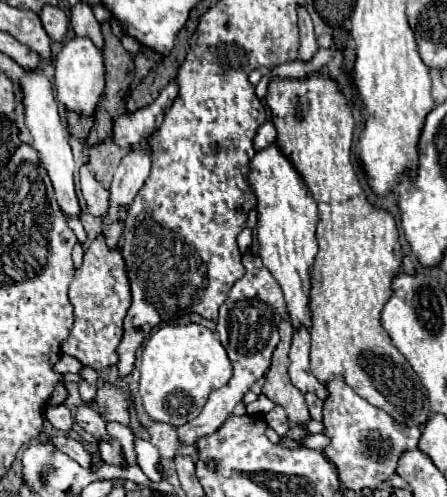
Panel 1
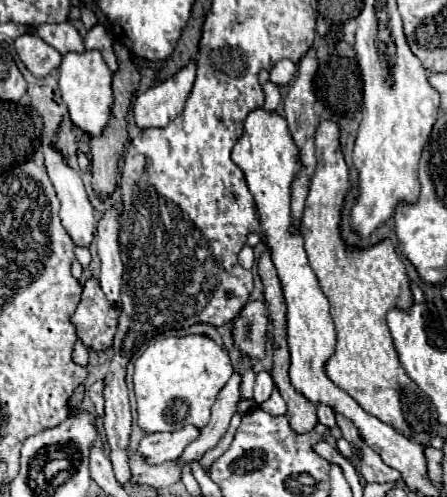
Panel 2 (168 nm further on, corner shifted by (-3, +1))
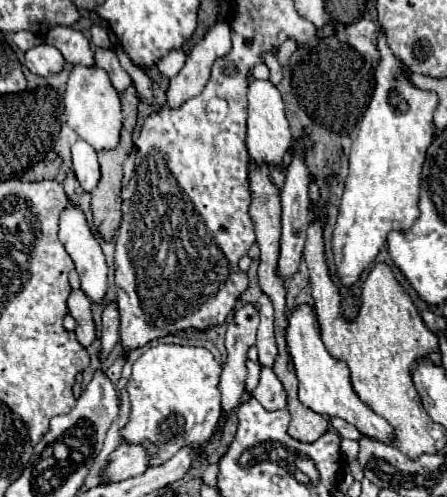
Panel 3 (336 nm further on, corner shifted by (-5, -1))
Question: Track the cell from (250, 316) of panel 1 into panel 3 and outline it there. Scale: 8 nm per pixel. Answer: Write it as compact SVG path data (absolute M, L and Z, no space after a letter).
M121 443L119 449L111 455L111 463L105 469L105 477L111 481L123 481L137 477L149 469L151 453L143 445Z

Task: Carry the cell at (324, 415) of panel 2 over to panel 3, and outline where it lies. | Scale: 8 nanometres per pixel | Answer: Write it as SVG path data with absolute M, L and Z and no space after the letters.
M333 417L333 419L331 419L331 425L333 425L333 429L335 429L341 437L347 437L347 439L359 439L359 437L361 437L361 433L359 433L353 425L349 425L347 421L343 421L343 419L339 419L339 417Z

